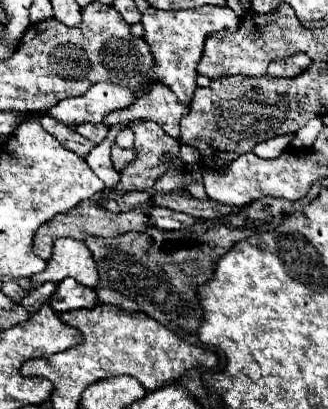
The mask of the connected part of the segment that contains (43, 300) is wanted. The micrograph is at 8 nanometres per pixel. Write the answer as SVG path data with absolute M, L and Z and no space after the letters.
M44 283L40 287L36 287L36 291L30 291L24 299L22 299L22 307L28 313L36 313L40 311L42 305L46 305L50 301L50 297L56 293L56 283Z

